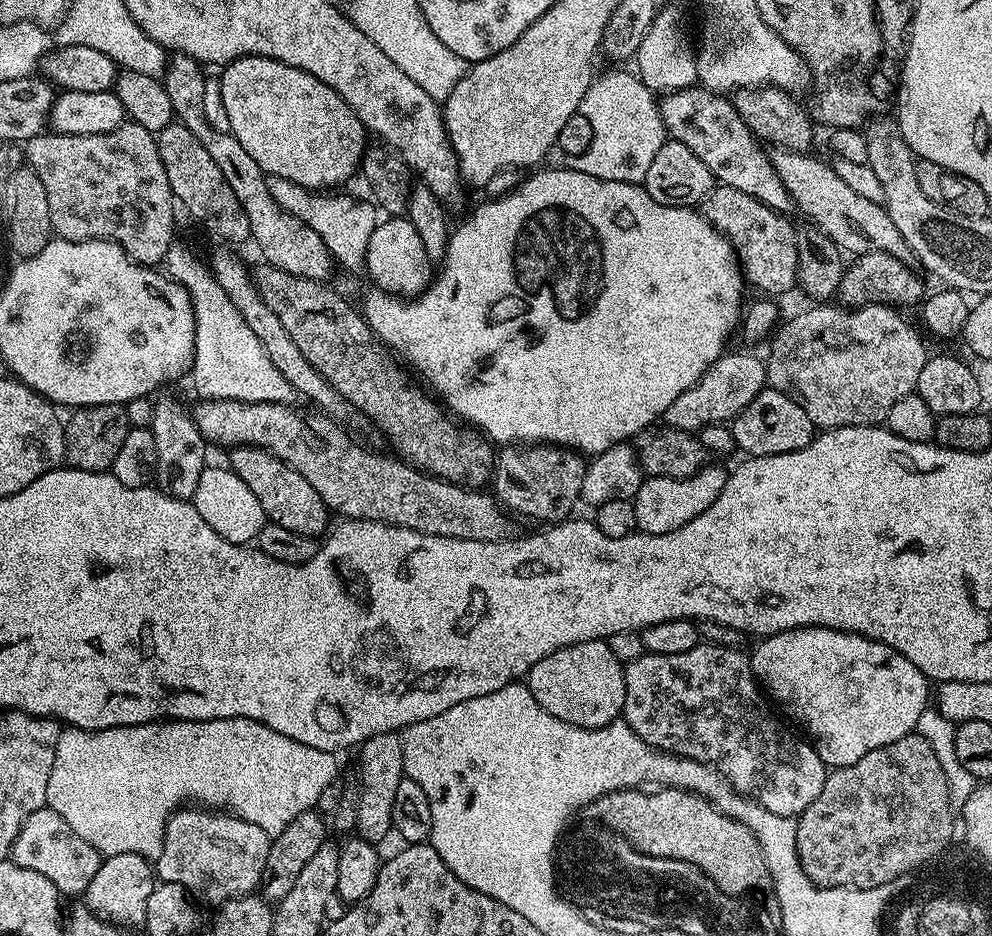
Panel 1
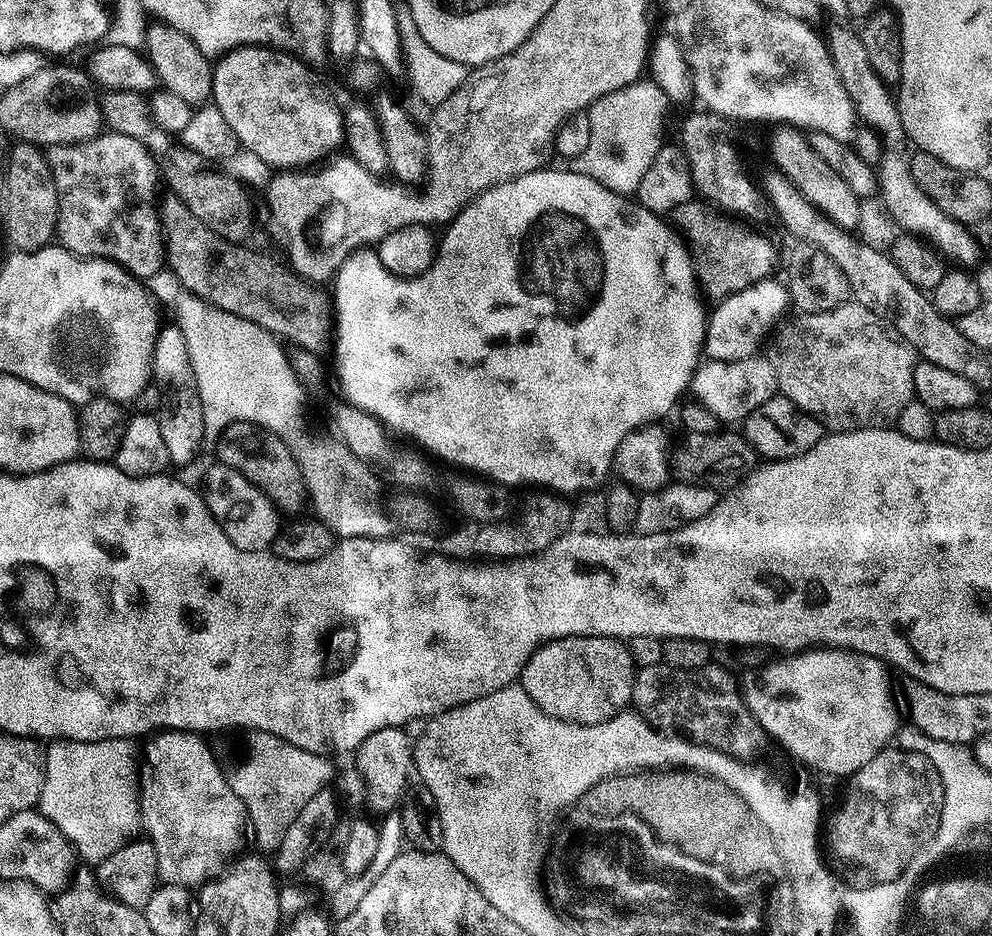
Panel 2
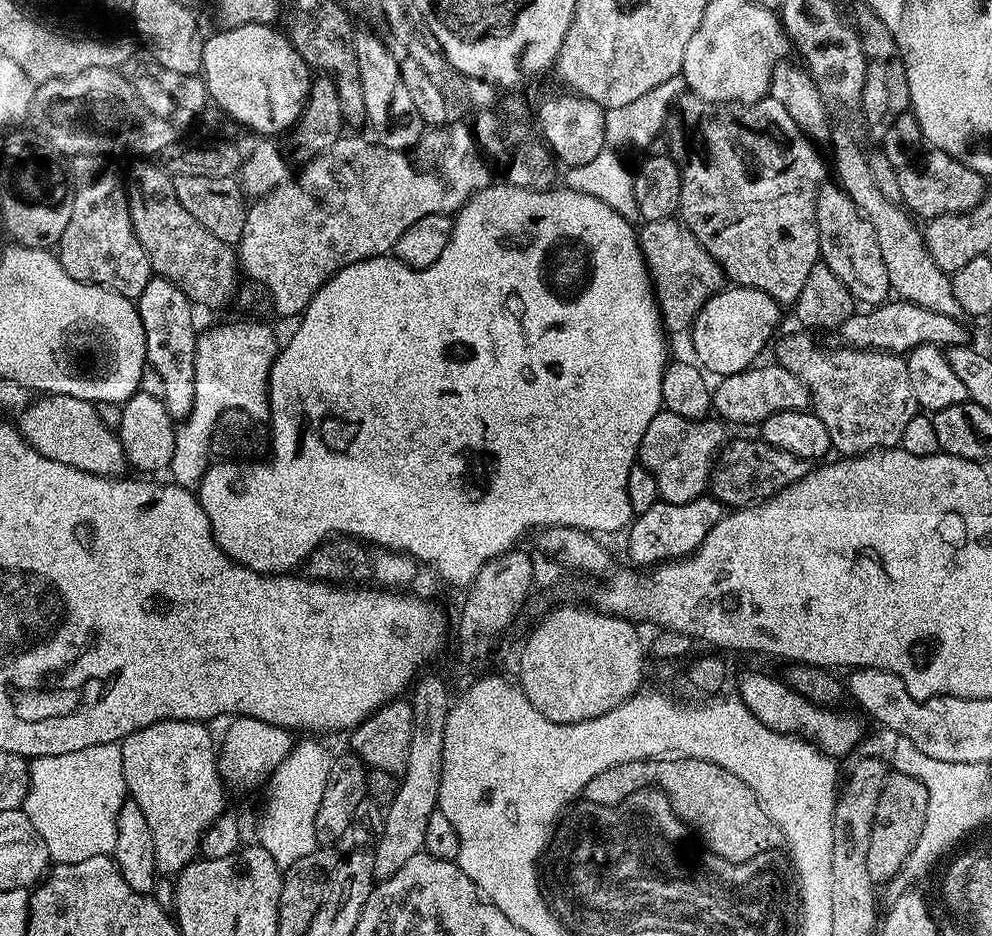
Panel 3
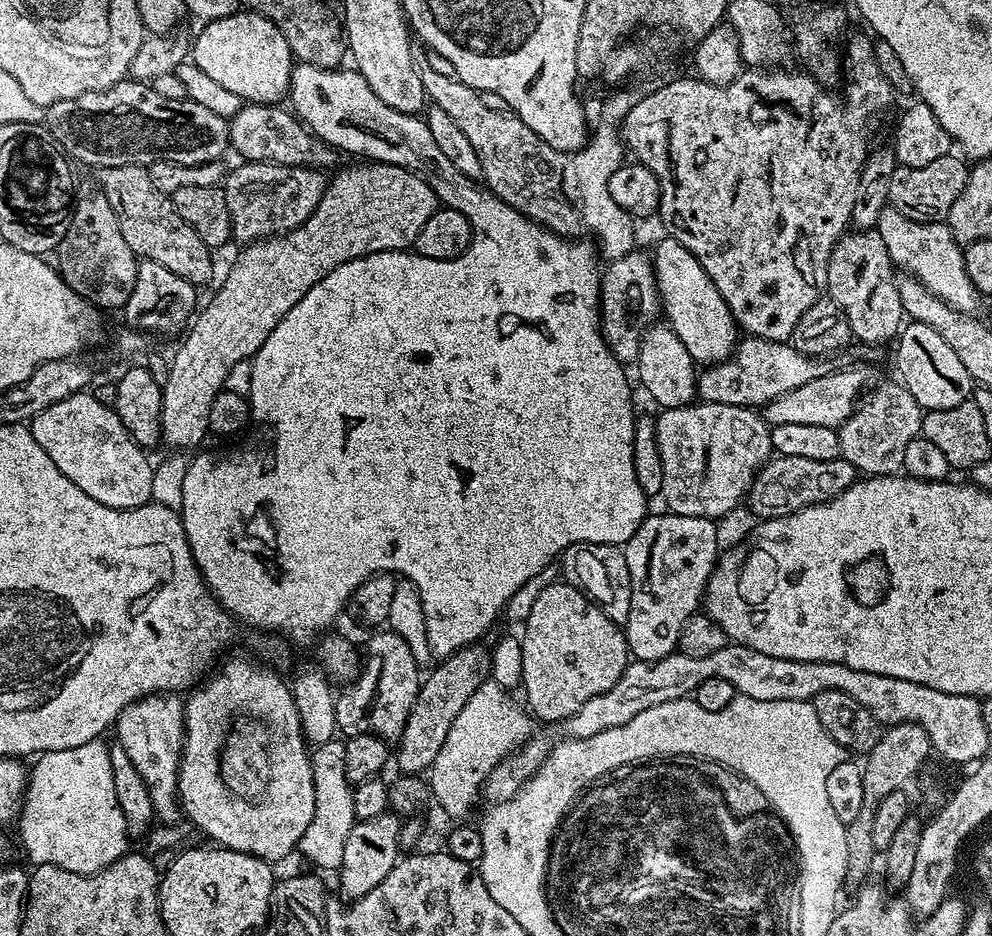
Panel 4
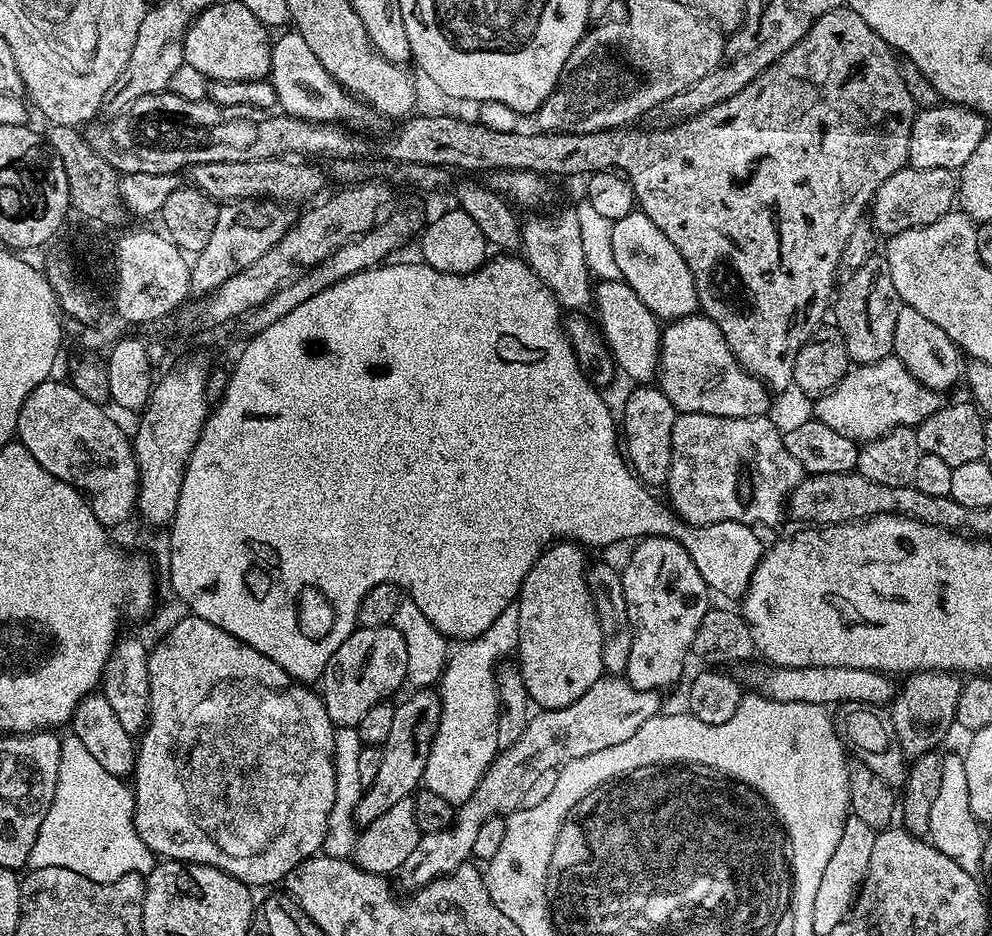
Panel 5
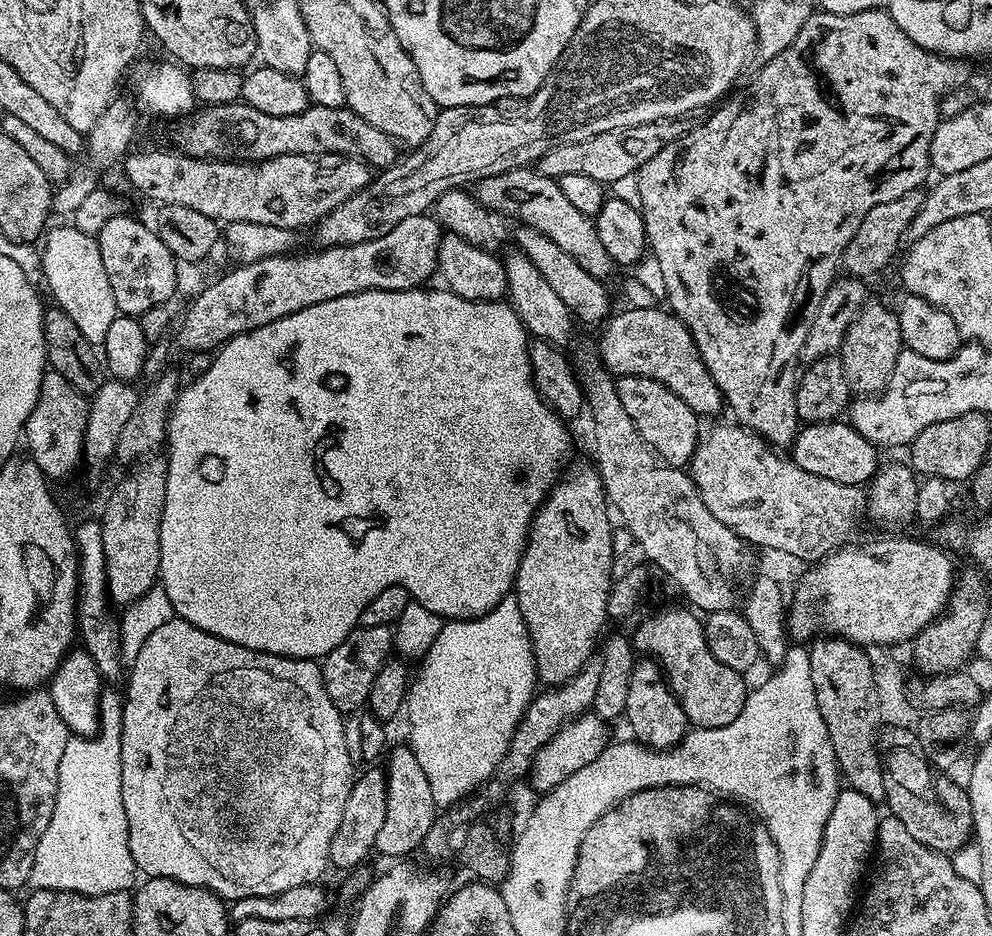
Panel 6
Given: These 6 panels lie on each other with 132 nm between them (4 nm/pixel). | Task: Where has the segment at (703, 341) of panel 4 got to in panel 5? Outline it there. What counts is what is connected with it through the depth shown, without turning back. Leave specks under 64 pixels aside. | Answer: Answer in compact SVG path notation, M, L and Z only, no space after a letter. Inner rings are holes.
M633 210L626 217L613 221L611 242L621 279L631 286L658 320L671 322L697 313L699 300L692 271L678 248L650 221L648 215Z

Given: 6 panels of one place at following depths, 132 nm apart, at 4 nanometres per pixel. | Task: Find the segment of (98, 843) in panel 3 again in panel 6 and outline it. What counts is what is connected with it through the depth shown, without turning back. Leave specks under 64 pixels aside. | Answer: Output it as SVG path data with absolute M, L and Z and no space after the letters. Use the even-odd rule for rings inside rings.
M101 691L100 731L95 736L72 736L62 753L62 766L58 766L58 790L54 802L54 814L46 834L34 850L34 866L30 870L28 884L33 889L46 892L77 892L87 896L132 892L137 887L138 869L130 854L126 810L122 806L122 738L120 727L124 717L124 698L118 691Z

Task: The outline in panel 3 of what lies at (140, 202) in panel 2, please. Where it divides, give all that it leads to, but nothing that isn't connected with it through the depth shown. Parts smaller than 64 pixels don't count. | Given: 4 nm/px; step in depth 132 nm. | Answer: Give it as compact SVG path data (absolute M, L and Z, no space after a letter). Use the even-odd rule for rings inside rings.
M102 156L71 157L72 209L70 222L62 230L58 259L70 278L97 284L139 301L142 290L154 278L152 263L134 234L125 181L108 164L111 163Z

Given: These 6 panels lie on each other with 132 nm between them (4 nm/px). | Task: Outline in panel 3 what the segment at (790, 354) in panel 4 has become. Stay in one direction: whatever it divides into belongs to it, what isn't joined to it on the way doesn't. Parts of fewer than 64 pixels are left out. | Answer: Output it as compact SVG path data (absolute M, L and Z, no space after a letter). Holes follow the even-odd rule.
M896 298L867 310L853 311L852 316L846 318L846 322L839 326L839 343L845 348L871 348L873 352L897 354L907 354L923 344L934 344L947 350L955 344L969 343L968 332L959 324L960 322L957 317L928 312L922 306Z

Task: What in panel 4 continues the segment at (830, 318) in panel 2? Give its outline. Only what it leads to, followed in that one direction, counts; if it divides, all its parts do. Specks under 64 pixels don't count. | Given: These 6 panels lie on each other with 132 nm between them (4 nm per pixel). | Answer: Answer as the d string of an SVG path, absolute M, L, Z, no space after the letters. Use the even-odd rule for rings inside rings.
M899 382L878 384L869 387L861 395L856 409L852 411L852 416L846 418L846 422L838 429L841 457L850 462L850 466L854 466L857 473L864 476L890 476L899 473L903 469L904 449L912 439L921 435L922 409L918 406L918 402L914 402L914 394L910 394L910 390L906 390Z

